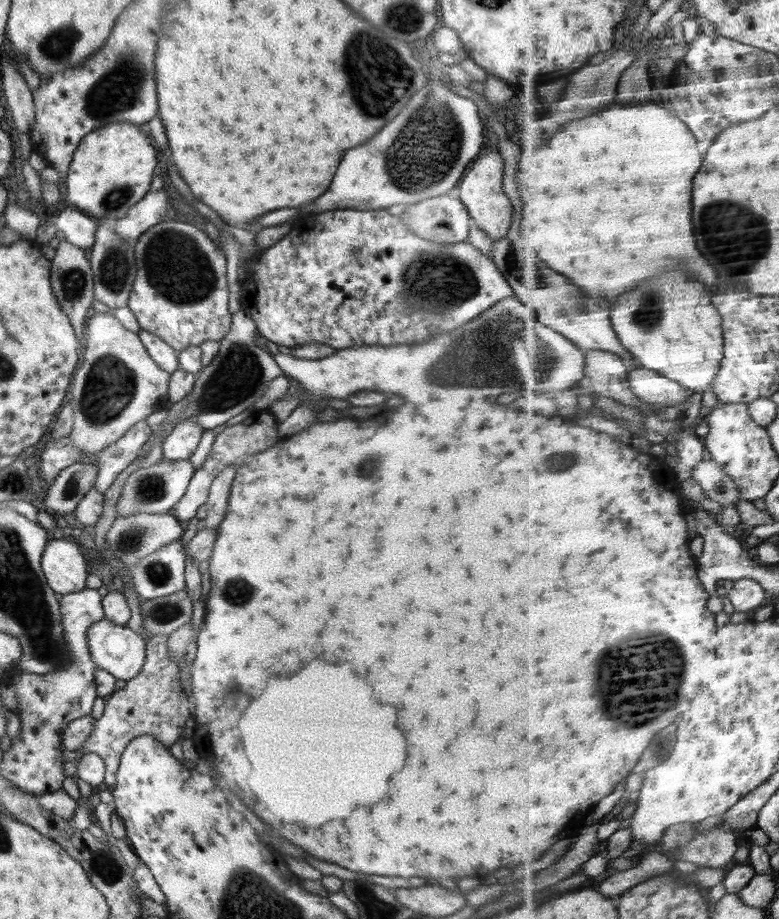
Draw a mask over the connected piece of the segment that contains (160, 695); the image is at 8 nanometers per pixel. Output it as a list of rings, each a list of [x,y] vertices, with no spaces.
[[[168,634],[147,635],[146,640],[145,663],[138,676],[128,680],[123,688],[106,698],[105,709],[95,722],[90,738],[78,747],[78,751],[74,751],[99,754],[106,765],[105,783],[109,786],[115,784],[122,753],[133,738],[140,735],[154,736],[164,744],[164,748],[170,749],[172,744],[183,740],[184,726],[192,716],[188,695],[179,680],[178,660],[169,653],[167,647]]]

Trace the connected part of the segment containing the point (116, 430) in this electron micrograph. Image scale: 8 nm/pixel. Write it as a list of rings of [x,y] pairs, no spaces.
[[[112,311],[103,312],[100,314],[99,312],[91,312],[90,317],[87,319],[87,330],[86,330],[86,347],[84,350],[84,363],[80,368],[76,369],[74,372],[74,379],[72,380],[69,392],[70,392],[70,401],[69,404],[72,406],[73,412],[73,427],[71,433],[69,434],[69,439],[72,441],[72,444],[83,454],[81,458],[81,462],[84,464],[95,464],[94,461],[91,461],[91,456],[93,454],[98,454],[101,450],[104,450],[107,446],[114,444],[119,438],[122,438],[122,435],[129,429],[132,428],[137,422],[141,420],[145,420],[152,414],[152,412],[156,412],[158,410],[163,410],[168,406],[168,398],[167,392],[169,389],[169,380],[171,377],[171,373],[162,370],[153,360],[150,358],[146,347],[142,344],[142,341],[139,339],[139,336],[127,330],[121,323],[116,319],[114,313]]]

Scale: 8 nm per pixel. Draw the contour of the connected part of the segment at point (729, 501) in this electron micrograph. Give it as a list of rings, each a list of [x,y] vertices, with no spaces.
[[[710,457],[700,461],[698,466],[694,467],[694,480],[700,482],[708,499],[724,505],[722,511],[724,528],[732,530],[738,524],[742,524],[742,516],[736,508],[742,500],[742,494],[738,484],[722,463]]]

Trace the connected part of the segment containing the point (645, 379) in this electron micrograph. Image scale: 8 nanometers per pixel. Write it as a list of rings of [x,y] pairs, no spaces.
[[[644,367],[631,371],[629,379],[633,391],[648,403],[674,406],[682,404],[694,394],[694,390],[677,380]]]

